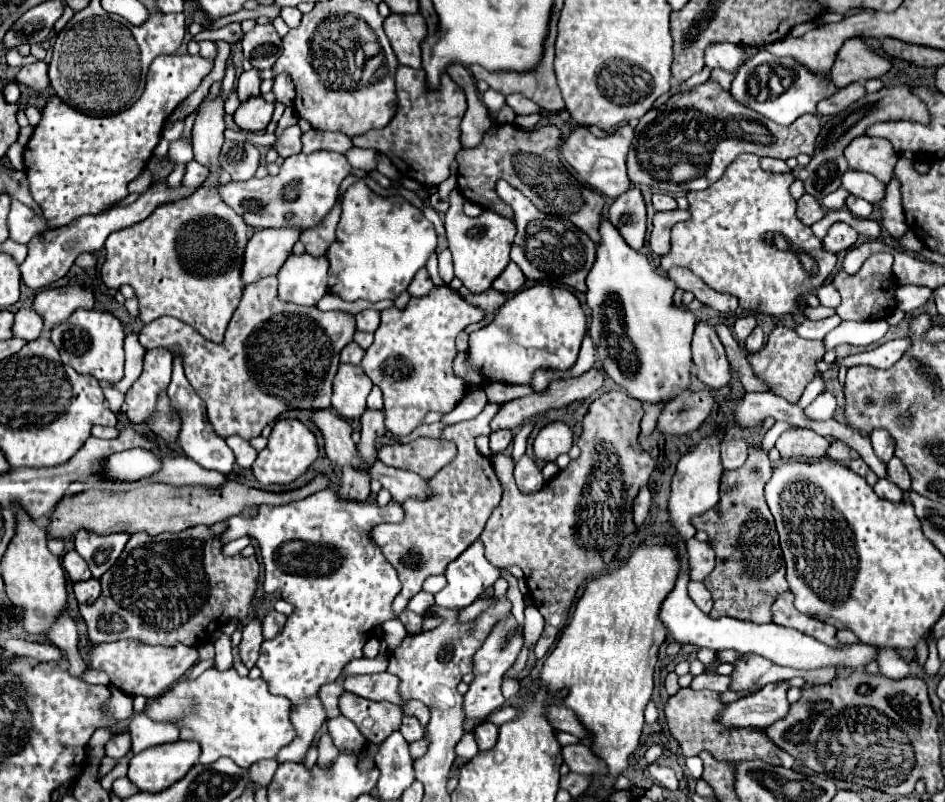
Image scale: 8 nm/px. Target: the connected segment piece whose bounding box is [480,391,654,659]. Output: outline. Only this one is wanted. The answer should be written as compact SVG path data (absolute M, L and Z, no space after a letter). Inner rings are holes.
M608 391L600 399L592 401L582 421L582 435L578 437L578 447L582 451L580 457L572 459L566 469L562 469L552 481L548 481L538 493L532 495L522 495L518 491L512 477L512 459L508 455L492 457L492 465L498 473L498 479L502 481L504 493L500 505L492 511L480 537L486 549L486 559L494 567L502 569L508 565L518 565L524 571L530 597L534 599L532 603L538 607L546 621L544 633L534 647L538 659L542 659L550 651L552 643L562 631L564 617L568 615L578 587L592 575L606 569L616 559L622 539L638 529L632 521L632 505L638 489L648 485L650 473L654 471L654 461L638 443L642 417L642 405L636 399L628 397L624 391Z

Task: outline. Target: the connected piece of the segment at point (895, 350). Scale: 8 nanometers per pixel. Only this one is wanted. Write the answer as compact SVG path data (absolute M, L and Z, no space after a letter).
M896 339L896 341L888 341L880 347L874 347L870 351L864 351L864 353L858 353L858 355L852 355L852 357L844 357L844 359L838 359L840 365L846 365L846 367L852 367L852 365L874 365L874 367L892 367L904 353L906 349L912 345L912 339Z

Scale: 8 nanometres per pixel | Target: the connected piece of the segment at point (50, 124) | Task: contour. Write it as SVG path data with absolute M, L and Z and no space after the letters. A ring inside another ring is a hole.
M162 55L156 57L150 65L146 89L142 97L124 113L110 117L88 117L68 105L64 105L56 95L46 101L42 111L42 121L36 125L32 139L24 149L24 165L28 175L28 185L34 201L40 205L46 221L56 229L80 215L96 215L106 207L128 195L126 185L138 177L148 159L152 157L154 147L160 141L162 125L170 117L170 113L192 93L198 89L202 79L212 71L214 61L204 59L200 55Z

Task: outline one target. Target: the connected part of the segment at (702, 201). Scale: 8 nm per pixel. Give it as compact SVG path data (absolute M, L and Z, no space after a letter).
M742 155L730 163L730 169L704 191L686 193L690 219L684 223L676 223L672 227L672 249L662 257L660 267L668 271L674 265L684 265L692 269L698 277L702 277L712 289L736 295L740 307L746 311L758 309L764 315L786 315L804 309L804 316L812 321L828 318L835 310L825 306L802 306L800 301L804 295L818 289L828 275L832 275L836 267L836 255L822 249L822 241L814 237L812 229L802 225L796 217L796 201L788 193L794 177L790 173L766 173L758 165L758 157Z

